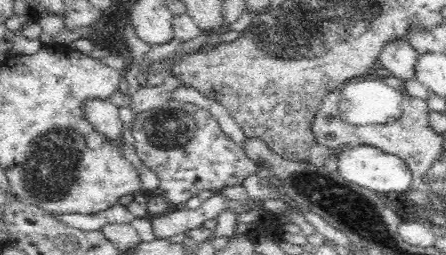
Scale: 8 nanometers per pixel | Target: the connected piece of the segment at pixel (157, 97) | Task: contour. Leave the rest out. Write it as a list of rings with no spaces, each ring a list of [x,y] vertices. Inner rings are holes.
[[[167,71],[163,75],[163,83],[159,87],[140,87],[139,91],[133,93],[131,97],[131,108],[135,116],[137,114],[147,113],[149,110],[162,109],[169,103],[173,103],[172,94],[182,86],[181,81]]]

